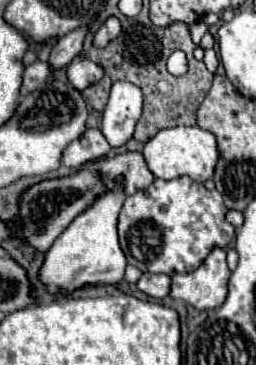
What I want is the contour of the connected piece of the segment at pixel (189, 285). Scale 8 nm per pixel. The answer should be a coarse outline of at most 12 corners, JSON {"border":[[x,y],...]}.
{"border":[[222,249],[196,271],[172,275],[170,295],[198,311],[226,299]]}

